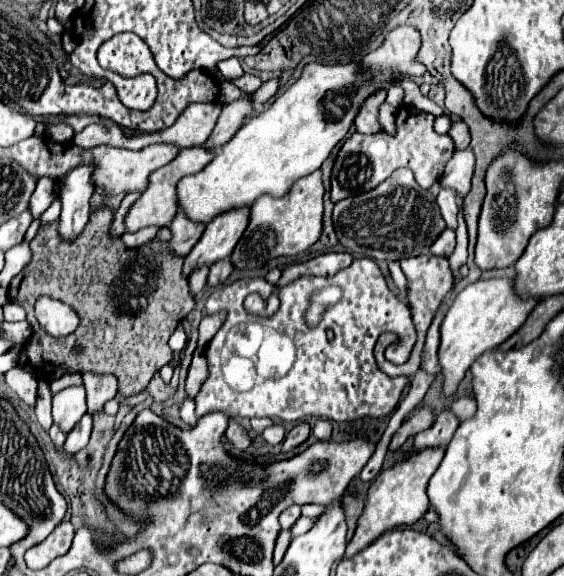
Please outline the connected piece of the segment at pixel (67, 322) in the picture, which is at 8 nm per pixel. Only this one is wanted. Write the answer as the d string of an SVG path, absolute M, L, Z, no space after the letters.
M41 296L35 304L35 316L39 320L39 324L53 336L67 336L71 332L75 332L75 328L79 326L79 316L77 312L55 298L49 296Z

